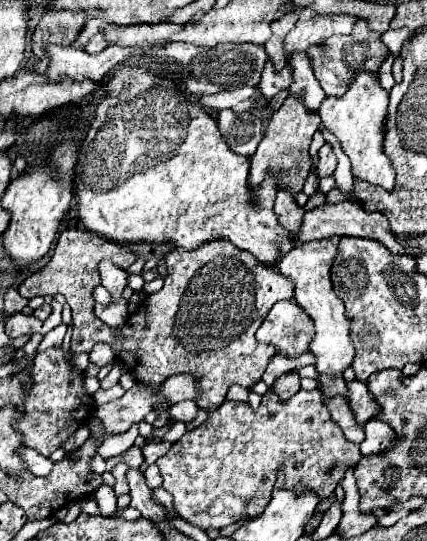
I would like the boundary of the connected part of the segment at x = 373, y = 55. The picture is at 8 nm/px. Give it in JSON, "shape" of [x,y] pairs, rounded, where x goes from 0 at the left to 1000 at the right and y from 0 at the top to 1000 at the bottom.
{"shape":[[[841,37],[817,67],[775,67],[766,74],[766,85],[756,85],[756,100],[747,100],[747,92],[738,92],[733,133],[766,177],[799,177],[799,174],[808,174],[808,166],[817,163],[817,155],[831,148],[836,137],[845,137],[845,133],[883,137],[888,122],[906,111],[906,104],[911,104],[911,92],[892,78],[892,63],[869,59],[859,52],[859,41]]]}

